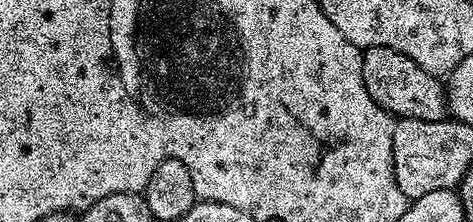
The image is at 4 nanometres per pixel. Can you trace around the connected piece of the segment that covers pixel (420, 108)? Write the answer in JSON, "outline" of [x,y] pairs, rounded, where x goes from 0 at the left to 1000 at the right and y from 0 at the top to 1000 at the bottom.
{"outline":[[[825,216],[770,221],[767,387],[776,387],[776,423],[784,423],[784,441],[833,532],[903,550],[943,536],[943,383],[924,360],[930,356],[918,329],[896,324],[884,288],[869,279],[860,243],[844,243]]]}

